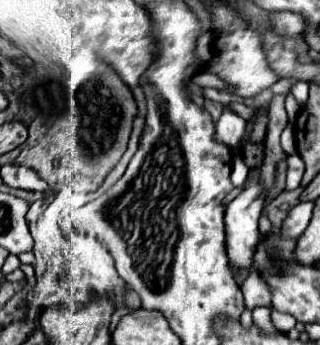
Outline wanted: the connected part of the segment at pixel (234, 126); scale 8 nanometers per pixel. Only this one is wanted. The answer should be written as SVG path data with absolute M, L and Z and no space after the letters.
M226 105L222 117L216 123L216 137L218 137L218 141L222 141L224 145L228 145L228 147L232 147L236 151L244 129L246 129L246 119L242 119L238 113L234 113L230 109L230 105Z

